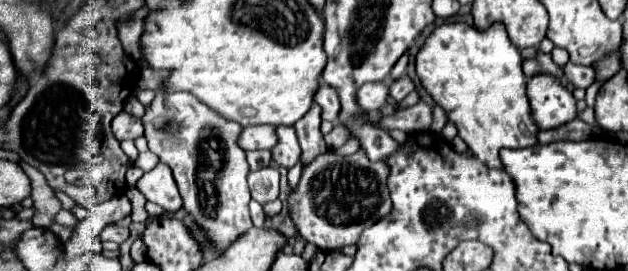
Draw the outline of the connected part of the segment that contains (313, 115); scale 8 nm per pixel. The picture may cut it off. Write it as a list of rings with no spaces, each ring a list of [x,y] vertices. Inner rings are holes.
[[[313,104],[313,108],[301,120],[297,120],[297,124],[293,126],[297,132],[297,138],[299,138],[301,150],[303,150],[301,152],[303,166],[311,164],[319,154],[327,152],[323,134],[319,132],[319,124],[321,124],[321,112],[319,112],[319,106]]]

